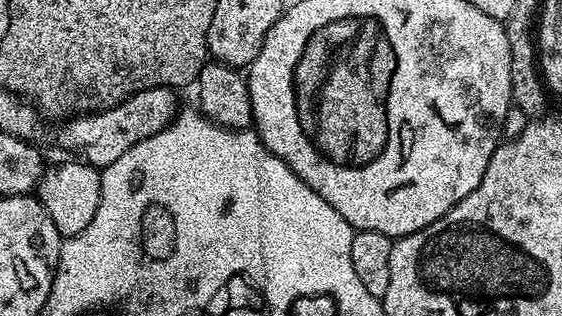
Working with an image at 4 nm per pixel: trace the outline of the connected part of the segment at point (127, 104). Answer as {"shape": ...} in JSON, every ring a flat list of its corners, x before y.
{"shape":[[152,87,140,91,136,95,132,95,128,99,124,99,118,105,112,105,105,109,99,109,94,112,86,111,81,115,75,115,69,118,68,123,58,133,58,141,64,148,70,152,70,155,78,155,74,153,82,153,81,160,95,169,101,171,106,169,112,163,116,163,116,159,120,159,120,155,124,155,124,151,128,151,132,147,136,147,136,143,140,143,144,139,148,139,153,133,169,125,179,112,180,104,176,98,175,90,169,87]]}

